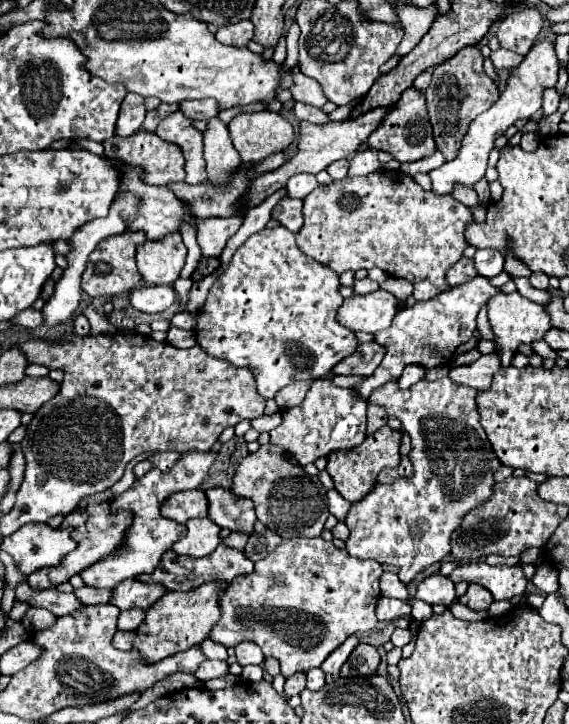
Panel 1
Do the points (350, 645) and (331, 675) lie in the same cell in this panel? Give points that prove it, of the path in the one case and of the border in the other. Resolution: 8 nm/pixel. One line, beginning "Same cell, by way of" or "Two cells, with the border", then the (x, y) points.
Same cell, by way of (334, 670)

